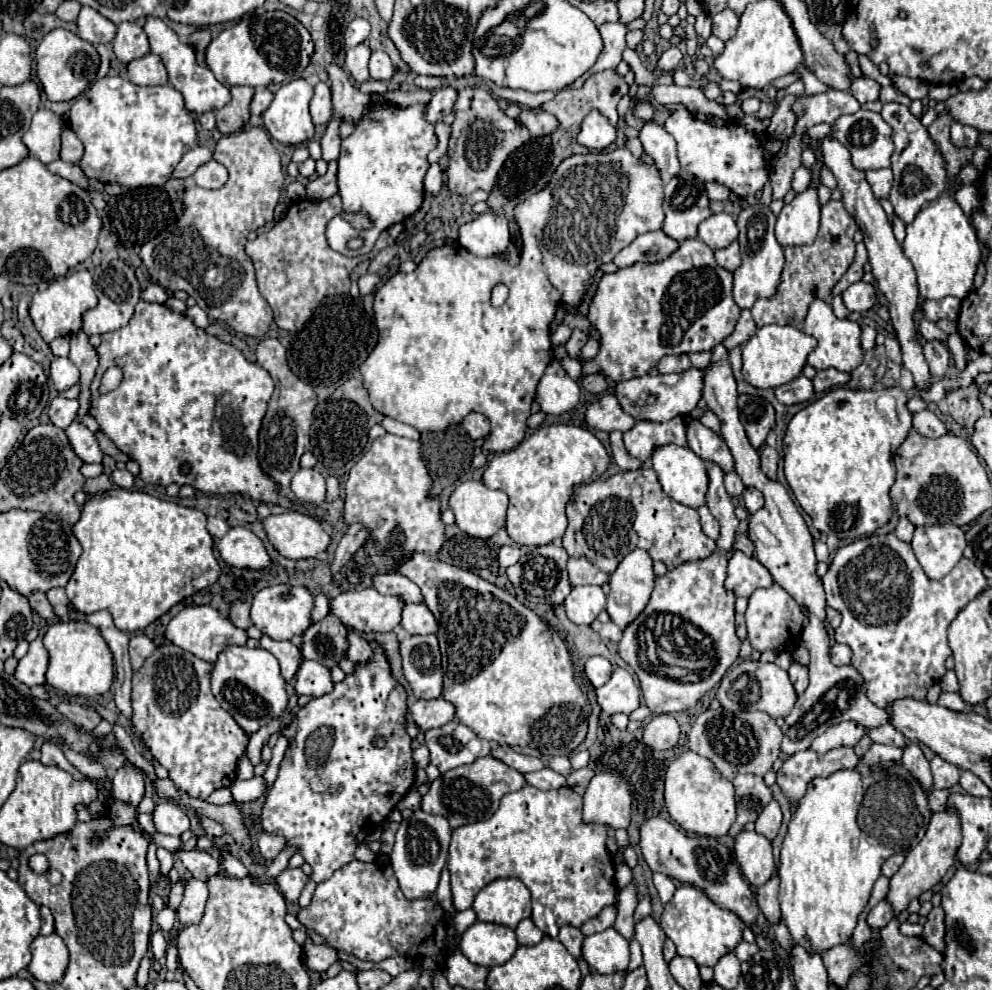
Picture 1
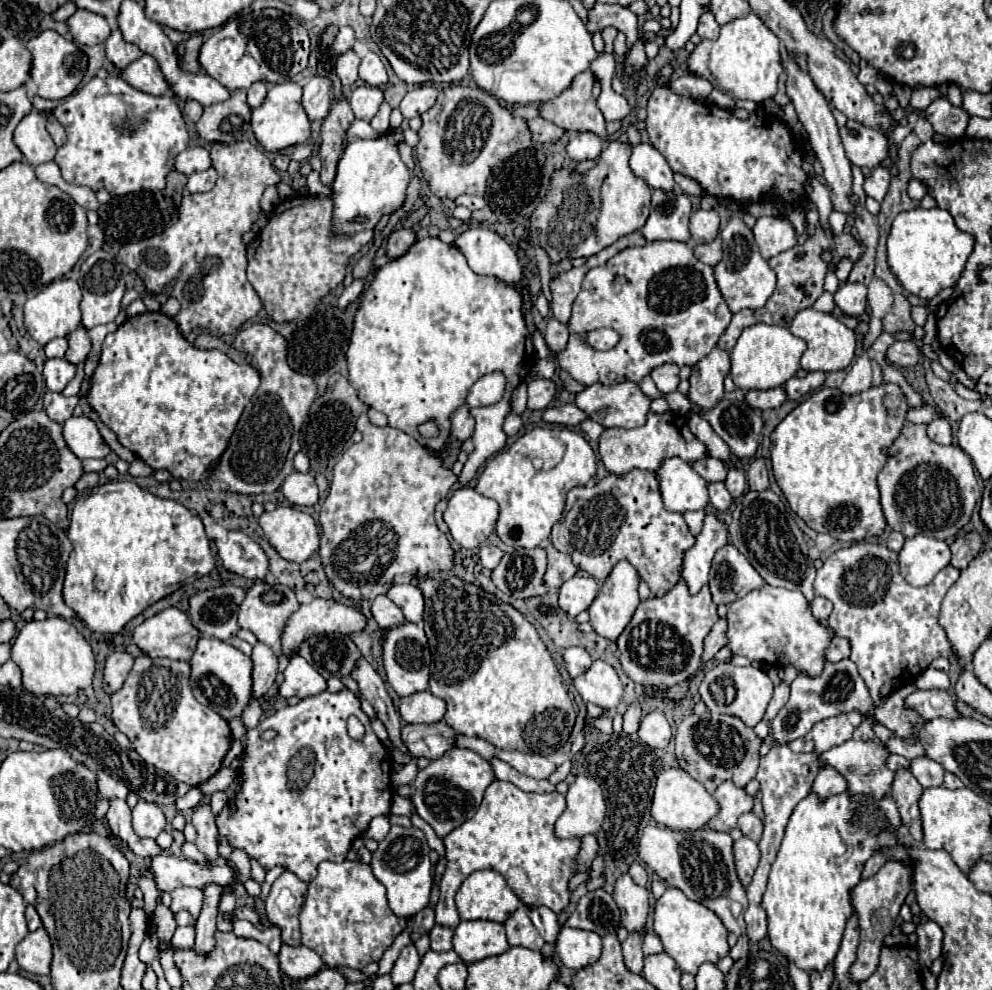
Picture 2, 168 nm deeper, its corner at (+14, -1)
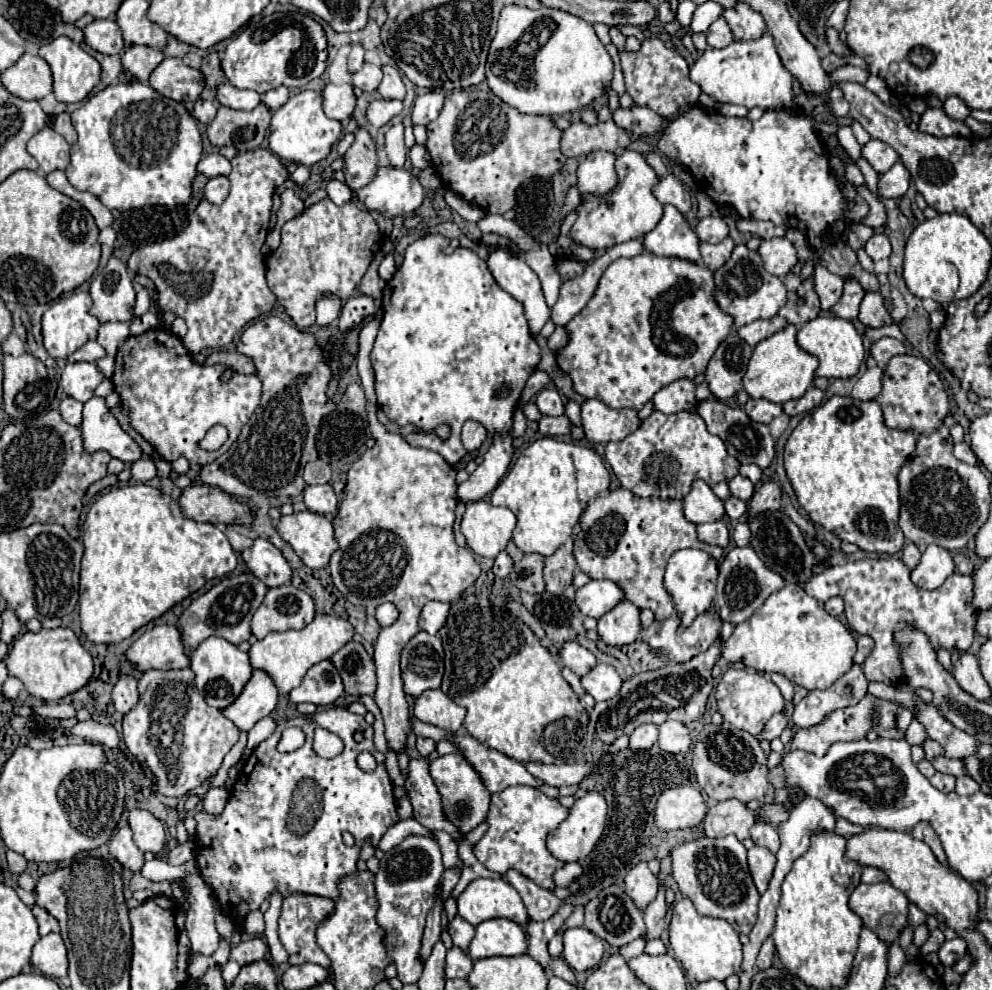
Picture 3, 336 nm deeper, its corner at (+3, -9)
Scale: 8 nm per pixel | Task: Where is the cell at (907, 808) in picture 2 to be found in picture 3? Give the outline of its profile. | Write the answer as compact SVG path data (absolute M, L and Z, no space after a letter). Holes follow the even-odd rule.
M917 823L917 827L913 827L913 831L909 831L915 839L927 843L931 847L931 851L935 853L935 857L941 861L941 863L947 863L945 859L945 853L943 853L943 847L941 847L941 841L937 839L937 833L933 831L933 827L929 827L929 823Z

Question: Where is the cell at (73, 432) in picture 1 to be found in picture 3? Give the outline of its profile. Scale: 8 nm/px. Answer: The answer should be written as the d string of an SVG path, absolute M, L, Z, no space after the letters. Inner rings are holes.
M93 397L83 409L83 447L85 451L105 451L123 463L133 463L141 457L137 443L119 427L115 417L105 407L105 399Z

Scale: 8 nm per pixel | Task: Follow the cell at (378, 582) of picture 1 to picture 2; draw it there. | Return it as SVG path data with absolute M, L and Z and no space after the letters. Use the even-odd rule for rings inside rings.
M394 585L386 593L404 613L406 621L420 623L424 615L424 595L418 587L414 585Z

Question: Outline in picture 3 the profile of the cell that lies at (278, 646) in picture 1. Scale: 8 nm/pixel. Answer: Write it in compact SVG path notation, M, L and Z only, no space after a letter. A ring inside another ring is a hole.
M255 669L243 693L233 705L223 711L223 715L229 717L241 731L251 731L259 719L271 715L277 705L277 699L279 691L273 679L269 679L265 671Z

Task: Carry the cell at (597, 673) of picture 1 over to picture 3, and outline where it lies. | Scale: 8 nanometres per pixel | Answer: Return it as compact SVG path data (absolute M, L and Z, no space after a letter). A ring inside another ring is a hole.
M571 641L571 643L561 645L559 663L563 667L569 667L575 675L581 677L581 675L587 675L597 665L597 659L587 647L579 645L577 641Z

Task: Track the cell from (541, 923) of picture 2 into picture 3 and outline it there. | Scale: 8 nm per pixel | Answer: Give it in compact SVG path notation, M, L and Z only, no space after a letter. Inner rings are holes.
M509 869L505 873L505 881L509 881L517 889L517 893L521 895L521 899L529 911L529 919L533 919L533 921L547 921L561 907L561 901L551 891L537 887L531 879L523 877L521 873L517 873L513 869Z

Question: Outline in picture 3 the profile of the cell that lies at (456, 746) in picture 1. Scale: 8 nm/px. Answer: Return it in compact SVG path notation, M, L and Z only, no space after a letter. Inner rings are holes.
M417 737L417 751L421 757L429 757L435 751L437 743L433 739L425 739L425 737Z

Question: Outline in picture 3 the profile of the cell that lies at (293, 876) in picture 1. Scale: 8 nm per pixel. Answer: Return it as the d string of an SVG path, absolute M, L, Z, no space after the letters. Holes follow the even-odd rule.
M287 895L283 899L281 917L279 917L279 941L289 953L289 965L317 963L329 969L329 957L315 943L315 929L317 929L317 923L321 923L333 911L333 905L335 903L331 899L325 899L319 895Z

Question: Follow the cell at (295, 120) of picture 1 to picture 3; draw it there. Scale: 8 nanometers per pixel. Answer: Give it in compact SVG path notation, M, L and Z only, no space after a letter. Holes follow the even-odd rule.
M301 91L293 95L283 107L273 113L271 127L269 127L269 149L281 157L283 161L291 161L297 165L313 165L325 159L331 147L339 141L341 123L335 119L325 117L321 107L321 93L315 91Z

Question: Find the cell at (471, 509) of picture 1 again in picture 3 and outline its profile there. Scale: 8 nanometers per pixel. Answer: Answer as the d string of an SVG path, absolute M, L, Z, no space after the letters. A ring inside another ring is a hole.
M473 501L467 503L461 533L477 555L493 559L509 543L515 521L515 515L507 507L493 507L487 501Z

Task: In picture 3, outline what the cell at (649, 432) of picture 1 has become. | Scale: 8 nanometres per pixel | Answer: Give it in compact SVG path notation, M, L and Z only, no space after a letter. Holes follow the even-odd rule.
M655 411L641 427L623 441L609 443L605 447L605 459L617 475L619 483L639 497L677 497L683 499L689 493L693 479L703 479L707 485L715 485L723 479L737 475L737 459L733 459L725 443L711 435L705 421L693 411L679 411L665 415Z

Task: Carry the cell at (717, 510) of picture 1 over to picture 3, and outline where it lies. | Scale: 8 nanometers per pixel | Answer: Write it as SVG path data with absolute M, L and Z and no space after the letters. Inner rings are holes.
M681 549L677 553L671 555L667 569L665 569L665 589L669 591L669 595L673 597L675 609L677 613L681 613L683 623L681 629L685 629L687 625L691 625L691 621L705 613L715 597L715 585L717 585L717 573L719 573L719 565L717 561L699 549Z

